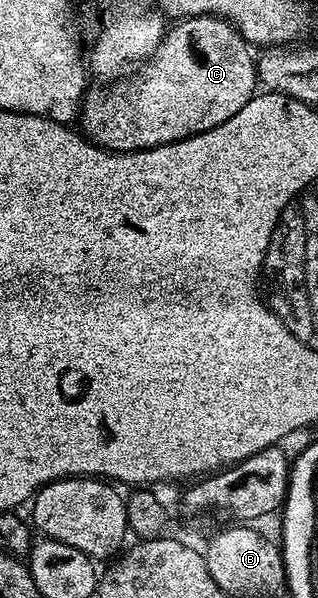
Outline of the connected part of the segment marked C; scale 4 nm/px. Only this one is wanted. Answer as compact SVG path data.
M191 16L185 17L175 24L177 24L175 27L173 25L170 29L167 29L161 43L158 44L156 50L152 52L148 59L143 61L129 75L128 79L130 81L121 81L117 86L114 86L119 86L118 88L110 91L96 90L87 97L86 95L83 97L78 122L81 122L83 128L81 128L81 131L91 143L112 152L139 152L141 149L154 149L156 146L174 144L176 141L182 141L186 137L192 137L197 133L207 132L218 125L222 125L228 118L232 118L234 114L238 114L256 94L258 88L257 63L254 54L251 54L253 51L243 36L239 34L238 29L230 21L219 16Z

